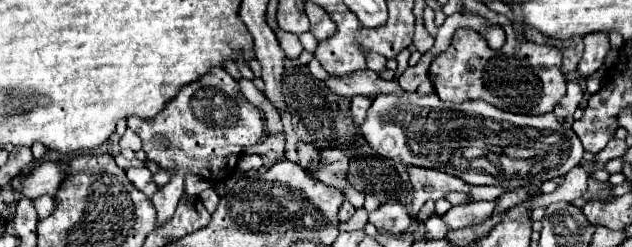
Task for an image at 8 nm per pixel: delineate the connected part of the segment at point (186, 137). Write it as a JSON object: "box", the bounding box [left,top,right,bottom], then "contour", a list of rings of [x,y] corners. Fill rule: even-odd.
{"box":[128,67,264,227],"contour":[[[220,67],[212,69],[206,73],[196,83],[190,83],[182,87],[182,91],[166,105],[166,109],[156,117],[156,119],[140,119],[140,117],[130,117],[128,127],[134,129],[142,143],[146,157],[154,161],[156,165],[164,169],[174,169],[176,173],[172,175],[170,183],[164,185],[154,197],[152,203],[156,207],[156,227],[164,225],[164,221],[174,215],[174,209],[184,195],[184,177],[186,175],[198,175],[206,181],[220,183],[236,173],[238,161],[244,153],[246,147],[256,145],[260,137],[264,135],[264,121],[262,113],[242,97],[238,83]],[[154,135],[166,135],[170,139],[168,149],[158,149],[152,139]]]}

